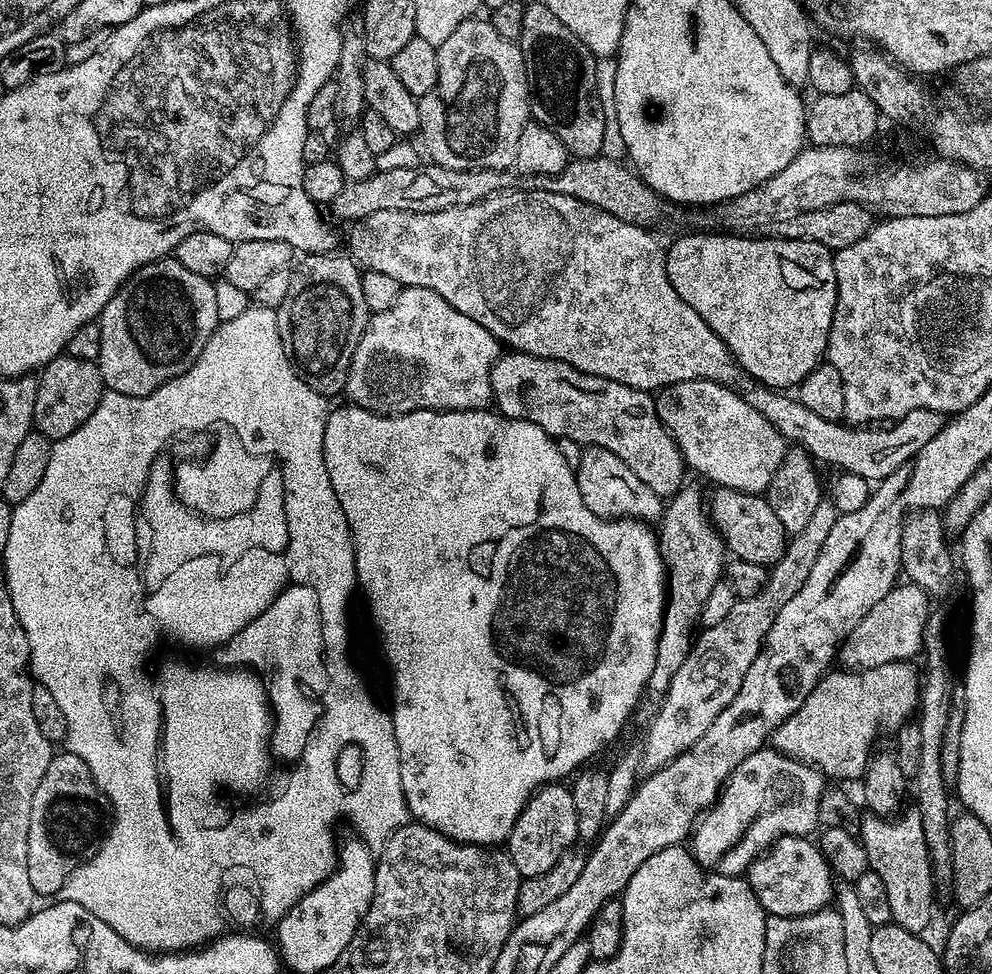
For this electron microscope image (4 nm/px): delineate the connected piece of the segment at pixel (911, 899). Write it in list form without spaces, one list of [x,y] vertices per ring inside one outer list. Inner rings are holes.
[[[908,807],[890,816],[865,815],[865,820],[863,817],[858,824],[858,839],[866,850],[870,871],[878,874],[886,886],[892,923],[911,932],[924,934],[932,920],[932,895],[938,884],[932,875],[926,834],[922,834],[922,814],[919,808]]]

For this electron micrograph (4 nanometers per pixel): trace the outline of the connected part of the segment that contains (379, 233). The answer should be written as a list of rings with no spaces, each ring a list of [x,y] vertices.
[[[531,190],[516,191],[495,192],[490,198],[477,204],[437,212],[378,210],[378,214],[370,214],[351,225],[352,233],[348,236],[349,249],[347,248],[347,251],[361,269],[387,274],[389,278],[398,278],[398,282],[405,288],[425,288],[434,290],[434,294],[442,294],[442,298],[446,298],[446,302],[450,302],[450,306],[454,306],[454,310],[462,310],[462,314],[466,314],[466,318],[474,318],[474,322],[478,322],[478,326],[484,326],[486,330],[490,330],[490,334],[494,334],[494,338],[509,349],[525,352],[531,356],[541,356],[547,360],[566,362],[586,374],[594,374],[598,378],[610,378],[610,382],[622,382],[626,386],[649,394],[669,387],[671,384],[688,382],[691,379],[709,379],[710,382],[720,383],[724,387],[731,388],[750,406],[758,410],[766,421],[777,428],[785,441],[797,440],[800,443],[797,445],[807,452],[813,461],[820,463],[821,460],[824,464],[833,464],[841,473],[860,475],[869,482],[879,482],[890,474],[894,474],[894,470],[898,470],[898,466],[902,466],[910,458],[914,458],[914,454],[918,454],[918,450],[922,450],[922,446],[926,446],[926,442],[930,442],[930,438],[934,438],[934,434],[938,434],[938,430],[944,428],[945,413],[934,410],[910,410],[910,414],[906,414],[901,420],[889,423],[887,426],[849,426],[844,422],[818,418],[818,414],[814,414],[814,410],[806,410],[806,406],[802,406],[799,398],[792,397],[791,400],[788,397],[791,395],[785,394],[783,391],[766,388],[764,385],[756,383],[733,358],[732,351],[724,345],[722,338],[718,338],[718,334],[714,334],[714,330],[710,330],[710,326],[706,326],[706,322],[702,322],[702,318],[698,318],[698,314],[694,310],[690,310],[690,306],[686,306],[686,302],[682,302],[682,298],[678,298],[678,294],[674,290],[674,286],[670,286],[670,278],[666,274],[665,245],[663,243],[660,245],[652,237],[653,233],[649,229],[639,228],[630,222],[622,222],[622,218],[614,218],[614,214],[606,214],[602,210],[566,194]]]

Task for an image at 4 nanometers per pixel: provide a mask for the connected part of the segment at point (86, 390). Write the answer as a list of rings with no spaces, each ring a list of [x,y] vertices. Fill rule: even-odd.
[[[67,354],[55,356],[38,372],[38,390],[32,419],[35,431],[41,432],[47,440],[53,442],[66,438],[66,434],[74,434],[74,430],[78,430],[78,426],[82,426],[82,422],[94,414],[105,391],[99,367],[93,361]]]

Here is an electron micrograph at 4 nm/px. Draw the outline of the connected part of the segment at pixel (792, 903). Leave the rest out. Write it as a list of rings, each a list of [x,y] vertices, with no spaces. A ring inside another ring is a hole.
[[[783,836],[768,849],[764,855],[759,856],[749,866],[746,879],[754,890],[758,902],[764,908],[768,916],[805,916],[820,912],[829,907],[834,900],[834,874],[828,867],[828,859],[820,853],[819,843],[813,842],[808,836]]]

